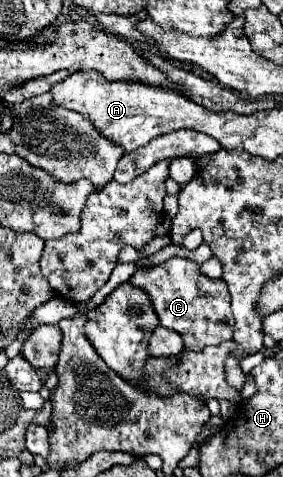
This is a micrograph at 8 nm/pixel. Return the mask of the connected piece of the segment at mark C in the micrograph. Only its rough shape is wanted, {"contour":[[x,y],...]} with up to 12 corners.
{"contour":[[173,256],[141,268],[159,324],[201,352],[233,336],[223,278]]}

